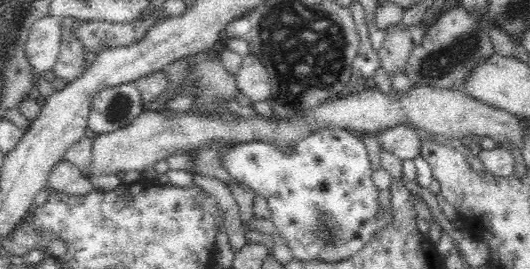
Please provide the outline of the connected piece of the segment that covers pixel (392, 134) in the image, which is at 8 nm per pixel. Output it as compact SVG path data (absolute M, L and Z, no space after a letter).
M404 125L380 132L378 144L402 161L421 156L423 145L420 134Z

